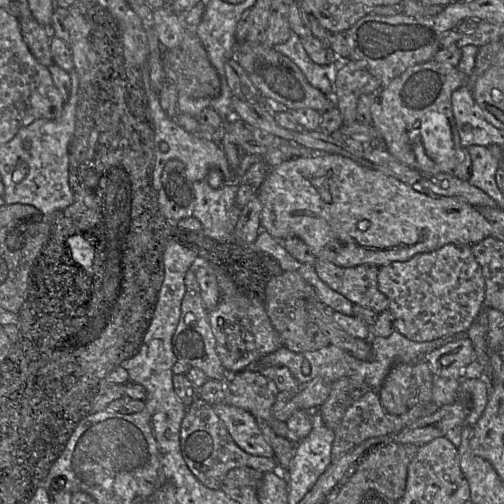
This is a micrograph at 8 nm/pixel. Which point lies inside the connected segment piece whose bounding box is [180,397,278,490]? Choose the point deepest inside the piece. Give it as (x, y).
(208, 450)

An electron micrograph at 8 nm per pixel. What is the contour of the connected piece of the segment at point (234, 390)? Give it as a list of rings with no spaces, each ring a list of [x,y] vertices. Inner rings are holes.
[[[247,368],[227,374],[224,402],[247,411],[255,419],[263,420],[277,435],[297,444],[297,439],[286,422],[277,420],[272,415],[272,406],[278,392],[274,382],[257,370]]]

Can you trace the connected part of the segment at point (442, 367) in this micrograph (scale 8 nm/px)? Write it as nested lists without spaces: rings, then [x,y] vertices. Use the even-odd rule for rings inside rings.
[[[464,336],[426,353],[423,359],[432,375],[461,380],[463,369],[475,359],[475,351],[469,338]]]

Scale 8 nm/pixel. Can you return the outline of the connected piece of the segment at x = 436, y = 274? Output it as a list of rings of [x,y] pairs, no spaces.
[[[446,244],[441,248],[414,255],[404,262],[395,261],[378,270],[378,288],[389,301],[395,329],[407,339],[427,342],[454,334],[464,335],[484,305],[485,279],[471,245]]]

